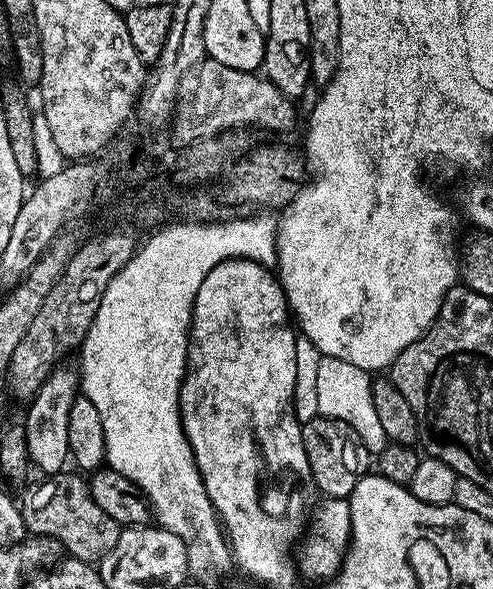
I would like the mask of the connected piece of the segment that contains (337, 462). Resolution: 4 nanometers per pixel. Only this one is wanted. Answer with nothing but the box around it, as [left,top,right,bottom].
[301,414,371,497]

